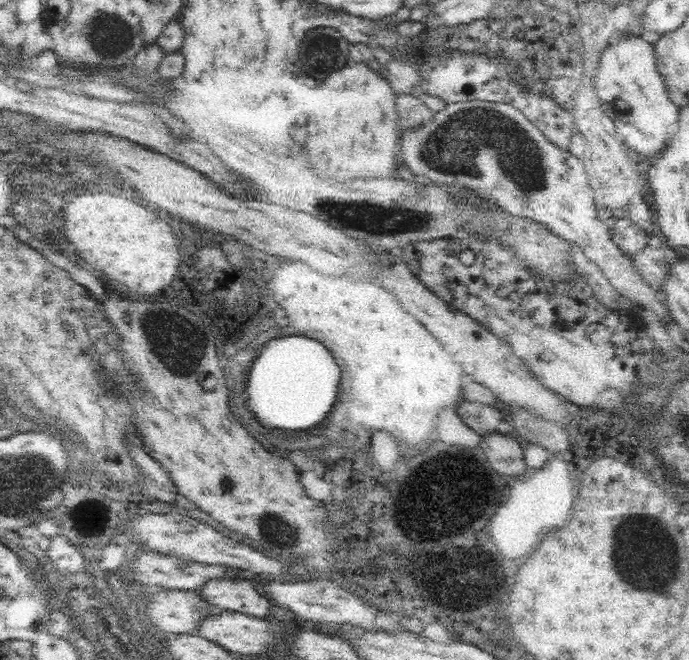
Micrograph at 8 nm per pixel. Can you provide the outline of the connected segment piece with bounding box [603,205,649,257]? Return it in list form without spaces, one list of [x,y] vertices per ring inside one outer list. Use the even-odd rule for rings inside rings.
[[[606,205],[603,219],[606,223],[608,243],[616,245],[622,254],[633,257],[644,250],[649,236],[641,231],[632,218],[621,211],[619,214],[611,214]]]

